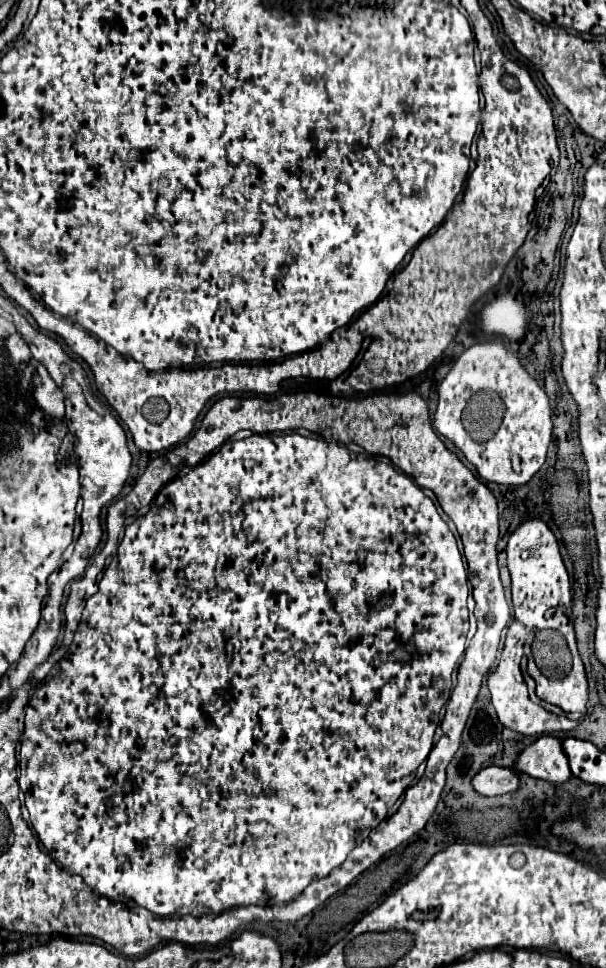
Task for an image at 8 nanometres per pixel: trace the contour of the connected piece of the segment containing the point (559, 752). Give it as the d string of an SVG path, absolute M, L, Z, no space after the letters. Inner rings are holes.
M541 736L531 746L527 746L519 754L515 768L551 784L565 784L573 776L561 740L555 736Z

